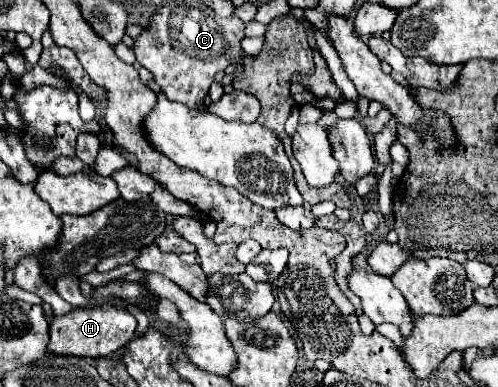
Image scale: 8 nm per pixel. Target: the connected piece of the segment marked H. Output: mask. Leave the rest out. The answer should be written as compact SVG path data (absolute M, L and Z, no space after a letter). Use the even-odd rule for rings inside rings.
M103 304L95 308L79 308L79 310L71 310L65 316L53 318L51 328L49 328L51 340L47 344L47 350L59 356L103 358L123 348L135 336L135 328L137 328L137 320L133 318L133 314L129 314L121 306Z

